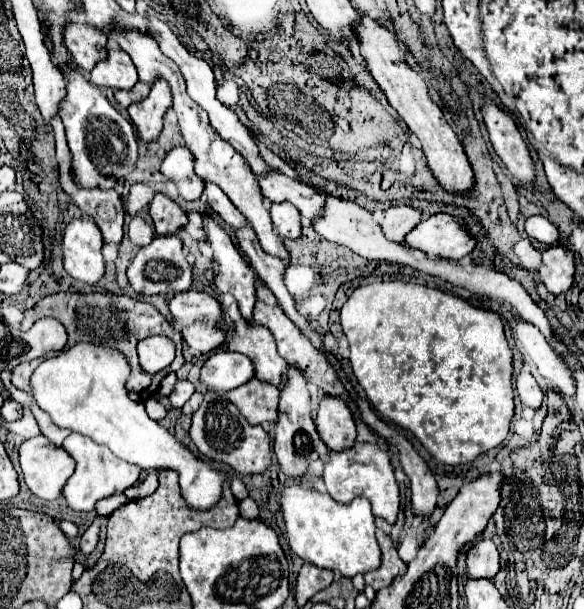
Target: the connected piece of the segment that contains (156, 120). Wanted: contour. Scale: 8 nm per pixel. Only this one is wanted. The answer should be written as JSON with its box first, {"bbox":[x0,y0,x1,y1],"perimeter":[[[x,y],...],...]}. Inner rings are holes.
{"bbox":[127,78,171,142],"perimeter":[[[159,78],[157,82],[151,84],[151,92],[145,100],[135,102],[127,108],[141,140],[151,142],[159,136],[163,128],[163,116],[169,106],[171,106],[169,84],[163,78]]]}

